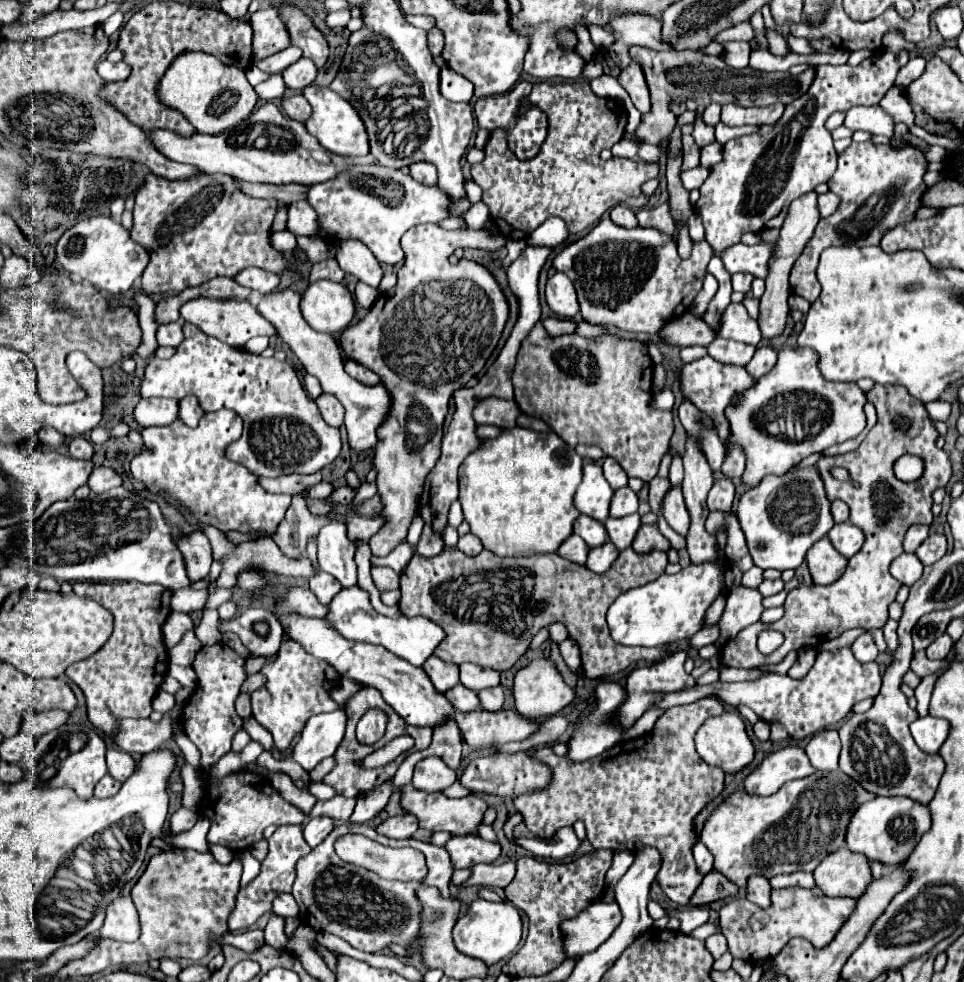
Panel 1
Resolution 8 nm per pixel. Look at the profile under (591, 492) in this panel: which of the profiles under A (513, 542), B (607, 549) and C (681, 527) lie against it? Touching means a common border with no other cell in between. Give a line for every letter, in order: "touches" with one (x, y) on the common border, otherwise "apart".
A: touches (577, 488)
B: apart
C: apart

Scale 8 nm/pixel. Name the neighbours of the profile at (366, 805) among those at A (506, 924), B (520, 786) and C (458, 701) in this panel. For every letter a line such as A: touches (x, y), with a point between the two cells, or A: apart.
A: apart
B: apart
C: apart

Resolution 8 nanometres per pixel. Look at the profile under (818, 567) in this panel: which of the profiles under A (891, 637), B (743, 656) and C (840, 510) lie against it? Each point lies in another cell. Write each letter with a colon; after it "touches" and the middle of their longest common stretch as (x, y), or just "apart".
A: apart
B: touches (836, 579)
C: apart

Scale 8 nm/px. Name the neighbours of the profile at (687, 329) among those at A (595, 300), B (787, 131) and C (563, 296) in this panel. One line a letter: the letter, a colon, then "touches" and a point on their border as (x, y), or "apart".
A: touches (672, 319)
B: touches (709, 325)
C: apart

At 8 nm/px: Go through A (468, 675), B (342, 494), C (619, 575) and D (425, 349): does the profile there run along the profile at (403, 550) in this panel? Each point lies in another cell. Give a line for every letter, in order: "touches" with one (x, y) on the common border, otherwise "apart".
A: apart
B: apart
C: touches (408, 563)
D: touches (390, 551)

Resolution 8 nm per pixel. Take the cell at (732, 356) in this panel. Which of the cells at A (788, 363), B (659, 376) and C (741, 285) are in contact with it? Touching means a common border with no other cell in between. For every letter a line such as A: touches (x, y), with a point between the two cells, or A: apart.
A: apart
B: apart
C: apart

